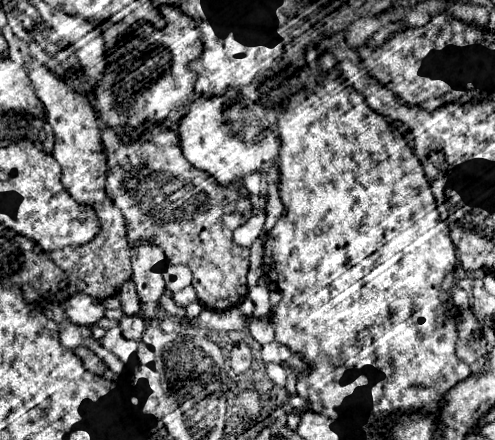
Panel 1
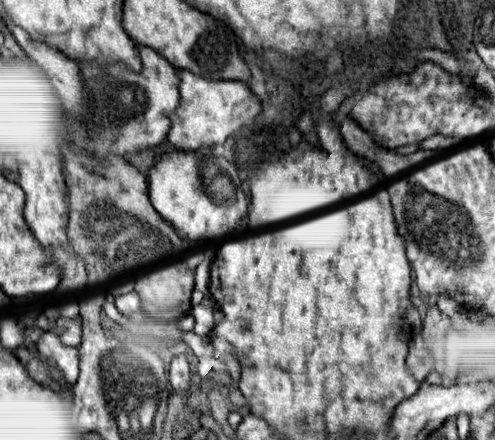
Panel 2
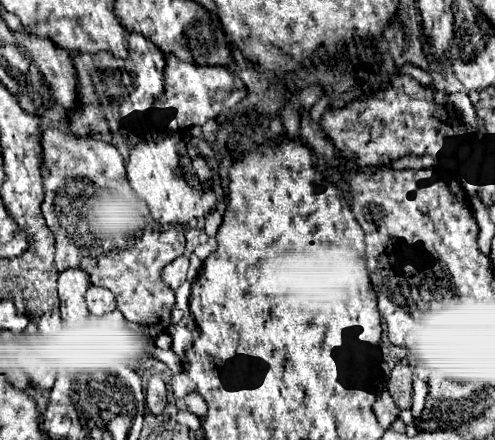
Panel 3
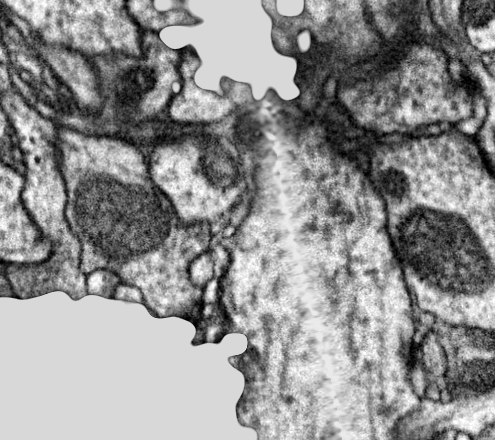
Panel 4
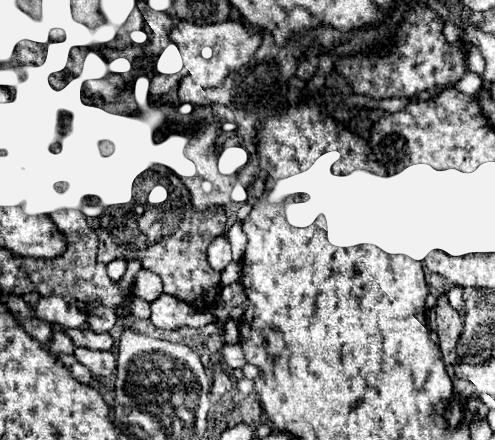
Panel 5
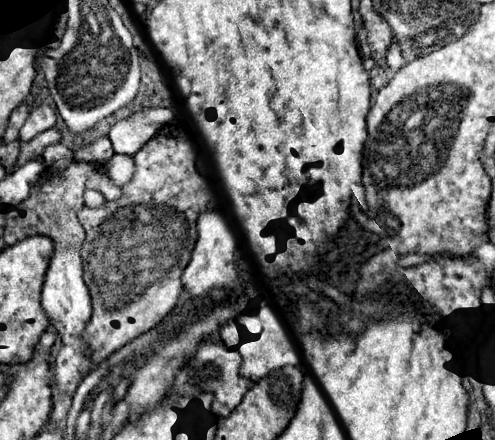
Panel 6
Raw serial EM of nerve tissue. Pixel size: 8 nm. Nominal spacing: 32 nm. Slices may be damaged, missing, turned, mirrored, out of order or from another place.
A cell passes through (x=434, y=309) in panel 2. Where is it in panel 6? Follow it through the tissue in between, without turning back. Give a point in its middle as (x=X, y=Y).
(x=381, y=38)

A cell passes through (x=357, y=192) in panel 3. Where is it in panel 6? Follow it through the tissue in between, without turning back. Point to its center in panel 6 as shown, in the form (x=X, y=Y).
(x=427, y=189)

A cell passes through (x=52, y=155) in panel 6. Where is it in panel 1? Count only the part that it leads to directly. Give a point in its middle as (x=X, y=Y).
(x=129, y=295)

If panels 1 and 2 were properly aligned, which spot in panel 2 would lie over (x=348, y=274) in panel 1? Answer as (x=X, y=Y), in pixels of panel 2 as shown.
(x=303, y=282)

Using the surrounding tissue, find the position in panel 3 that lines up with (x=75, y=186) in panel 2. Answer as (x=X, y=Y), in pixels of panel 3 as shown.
(x=55, y=169)

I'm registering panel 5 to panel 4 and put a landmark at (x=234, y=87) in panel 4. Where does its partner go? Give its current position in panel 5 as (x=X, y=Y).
(x=225, y=50)

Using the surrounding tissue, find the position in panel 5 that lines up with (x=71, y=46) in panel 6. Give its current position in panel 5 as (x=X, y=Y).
(x=149, y=417)

